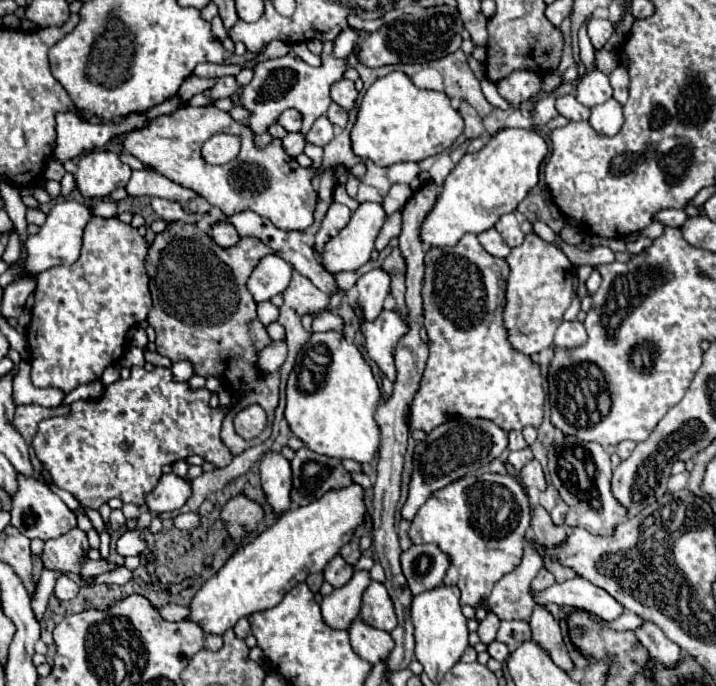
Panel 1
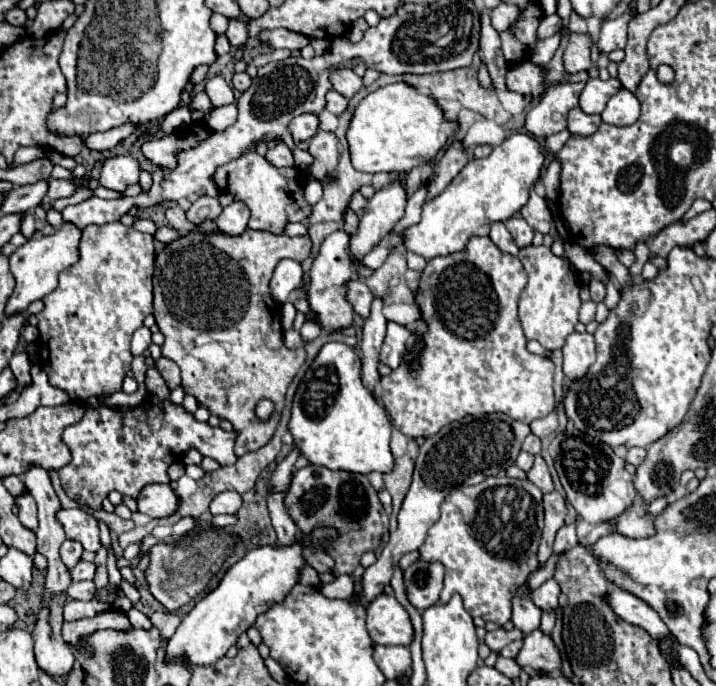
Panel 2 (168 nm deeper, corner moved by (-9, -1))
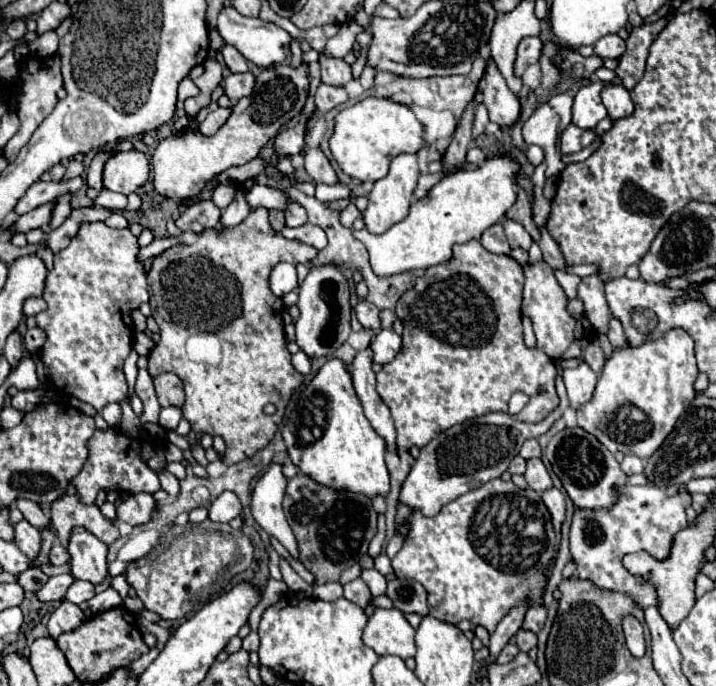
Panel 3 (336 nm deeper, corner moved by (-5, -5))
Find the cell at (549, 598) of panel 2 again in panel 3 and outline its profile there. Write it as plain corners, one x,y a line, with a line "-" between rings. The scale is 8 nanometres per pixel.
530,607
524,615
522,629
532,631
532,633
540,633
540,629
544,627
544,621
546,621
546,607

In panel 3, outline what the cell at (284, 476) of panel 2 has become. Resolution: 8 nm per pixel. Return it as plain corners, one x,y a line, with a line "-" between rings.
272,463
270,469
258,479
254,491
252,491
252,503
250,511
254,519
262,525
262,529
270,535
274,535
292,557
296,555
296,539
292,535
292,529
288,527
282,511
282,499
284,499
284,487
286,477
282,475
282,465

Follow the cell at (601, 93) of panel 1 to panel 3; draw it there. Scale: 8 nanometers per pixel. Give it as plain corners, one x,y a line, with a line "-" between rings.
616,76
611,82
591,82
590,85
580,87
580,91
574,97
572,107
572,123
582,129
594,129
598,121
602,121
608,113
600,99
600,87
608,84
622,84
621,79

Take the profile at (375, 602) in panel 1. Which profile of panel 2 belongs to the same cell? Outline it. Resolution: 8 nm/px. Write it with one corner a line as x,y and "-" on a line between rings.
380,593
366,609
366,627
374,643
380,645
410,645
414,629
406,609
394,595

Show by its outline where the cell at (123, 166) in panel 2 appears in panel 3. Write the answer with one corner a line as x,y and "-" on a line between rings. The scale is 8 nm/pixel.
142,151
116,153
104,167
104,187
130,195
150,177
150,165

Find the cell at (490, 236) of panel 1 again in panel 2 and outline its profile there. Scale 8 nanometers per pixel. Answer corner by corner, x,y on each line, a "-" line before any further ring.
492,223
492,231
490,231
490,239
494,241
494,245
510,255
518,255
518,245
514,243
512,235
508,233
508,229
504,227
504,223

